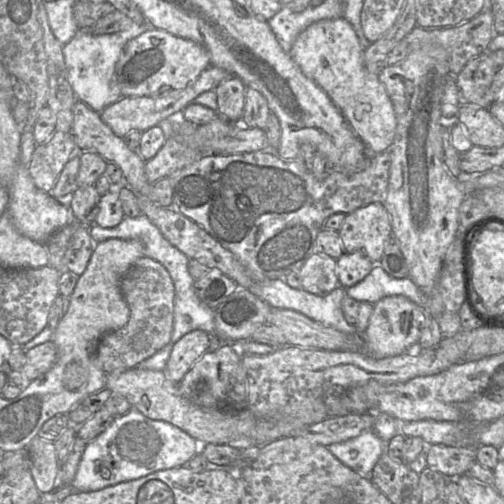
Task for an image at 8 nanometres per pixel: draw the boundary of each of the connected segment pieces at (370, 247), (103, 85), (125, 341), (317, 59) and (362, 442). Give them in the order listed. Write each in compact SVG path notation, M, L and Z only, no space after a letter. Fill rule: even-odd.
M370 203L346 214L339 229L345 252L359 252L379 264L392 233L391 219L383 203Z
M79 29L77 34L63 45L70 85L77 99L92 110L100 113L122 97L114 79L115 65L125 44L132 38L133 35L128 31L97 35L88 29Z
M148 257L139 258L122 276L120 289L130 310L129 321L121 329L105 334L96 350L97 362L107 374L136 368L167 345L173 331L175 290L162 264Z
M341 17L320 20L308 26L297 37L290 55L302 72L328 94L367 149L379 154L390 149L397 120L379 74L370 73L365 68L364 50L353 26Z
M372 430L342 443L330 445L328 450L345 466L362 478L369 479L387 442L380 439Z

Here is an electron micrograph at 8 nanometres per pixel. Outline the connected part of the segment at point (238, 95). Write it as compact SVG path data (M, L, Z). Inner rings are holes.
M229 76L214 89L217 95L217 112L231 123L241 123L246 87L238 77Z

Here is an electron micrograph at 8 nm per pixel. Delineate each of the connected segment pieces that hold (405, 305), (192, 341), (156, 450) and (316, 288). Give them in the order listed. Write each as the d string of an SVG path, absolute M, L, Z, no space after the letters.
M388 296L373 304L368 326L362 334L363 350L373 358L398 356L417 347L425 311L404 296Z
M202 330L191 331L179 339L173 346L164 370L167 378L179 384L195 362L207 352L209 340L210 335Z
M137 409L116 419L86 445L71 485L80 492L97 491L151 473L185 466L200 453L203 444L166 421L153 420Z
M319 253L312 254L298 271L302 289L316 295L326 295L339 286L337 260Z

